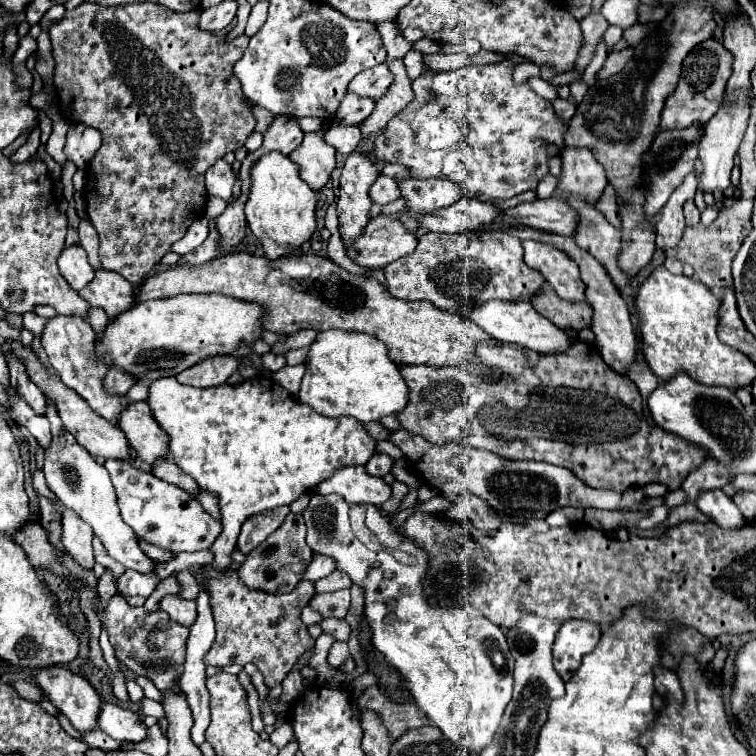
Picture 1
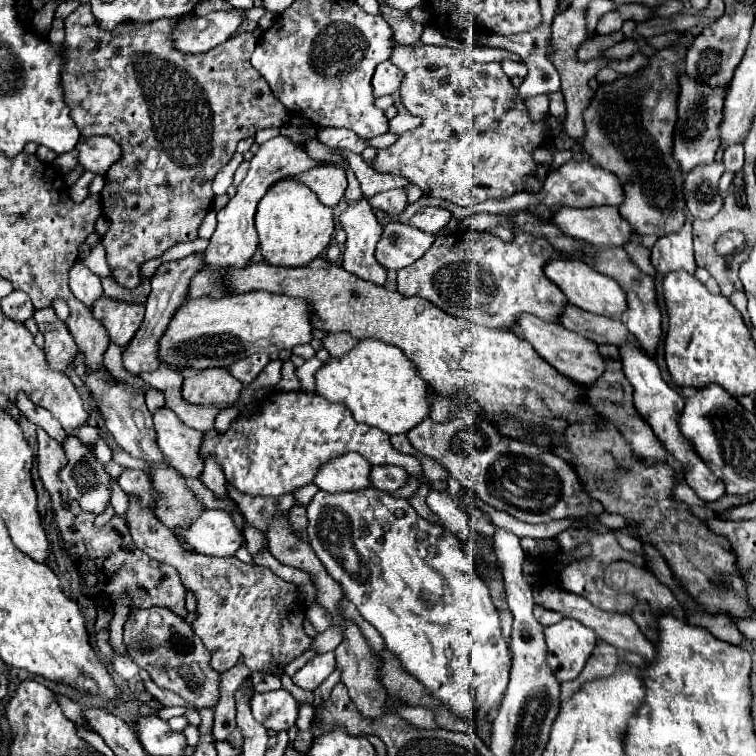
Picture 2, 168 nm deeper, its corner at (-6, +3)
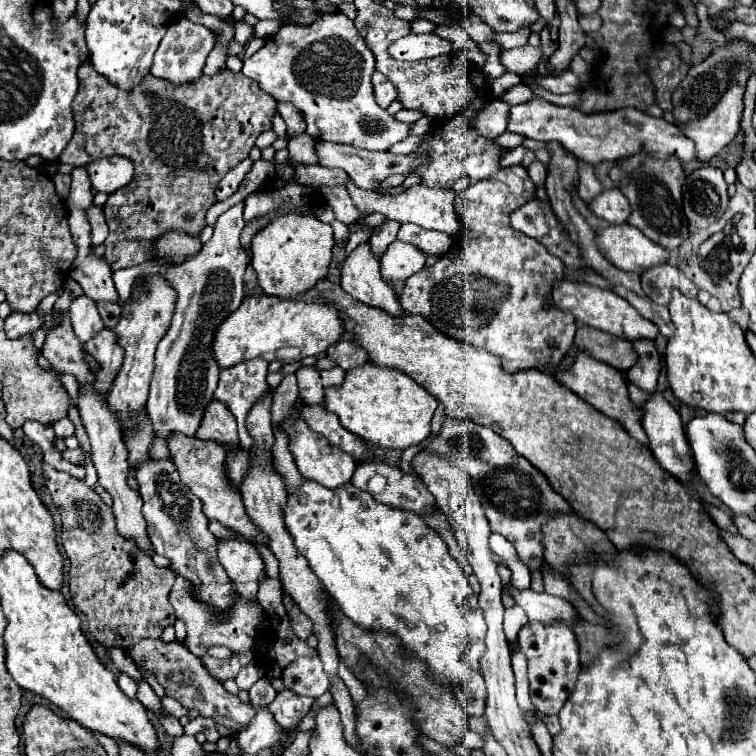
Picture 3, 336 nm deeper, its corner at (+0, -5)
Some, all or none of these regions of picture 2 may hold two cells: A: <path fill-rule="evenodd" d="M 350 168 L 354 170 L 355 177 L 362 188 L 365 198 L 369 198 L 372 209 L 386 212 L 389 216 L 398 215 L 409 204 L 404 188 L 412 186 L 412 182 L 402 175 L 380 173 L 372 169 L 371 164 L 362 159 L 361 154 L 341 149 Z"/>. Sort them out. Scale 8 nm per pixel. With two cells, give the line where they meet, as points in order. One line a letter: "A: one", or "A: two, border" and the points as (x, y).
A: two, border (402, 189), (385, 189), (375, 193), (369, 199)

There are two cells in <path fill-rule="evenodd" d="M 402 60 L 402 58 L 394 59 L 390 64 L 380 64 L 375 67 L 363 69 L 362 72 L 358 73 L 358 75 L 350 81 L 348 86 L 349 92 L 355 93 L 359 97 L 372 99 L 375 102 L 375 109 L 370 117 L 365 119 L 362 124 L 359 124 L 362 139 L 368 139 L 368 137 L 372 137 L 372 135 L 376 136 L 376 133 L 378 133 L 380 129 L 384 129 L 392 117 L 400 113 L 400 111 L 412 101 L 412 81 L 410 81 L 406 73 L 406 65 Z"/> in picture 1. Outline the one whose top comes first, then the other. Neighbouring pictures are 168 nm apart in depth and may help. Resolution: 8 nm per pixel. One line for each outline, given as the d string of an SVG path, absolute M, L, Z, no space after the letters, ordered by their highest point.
M402 58L394 59L389 64L389 69L395 77L394 82L388 88L387 93L375 102L375 109L370 117L365 119L362 124L359 124L362 139L368 139L372 135L376 136L376 133L380 129L384 129L392 117L400 113L412 101L412 81L406 73L406 65L402 60Z
M380 64L375 67L363 69L352 81L350 81L348 90L359 97L379 101L388 88L394 82L394 74L389 69L389 64Z

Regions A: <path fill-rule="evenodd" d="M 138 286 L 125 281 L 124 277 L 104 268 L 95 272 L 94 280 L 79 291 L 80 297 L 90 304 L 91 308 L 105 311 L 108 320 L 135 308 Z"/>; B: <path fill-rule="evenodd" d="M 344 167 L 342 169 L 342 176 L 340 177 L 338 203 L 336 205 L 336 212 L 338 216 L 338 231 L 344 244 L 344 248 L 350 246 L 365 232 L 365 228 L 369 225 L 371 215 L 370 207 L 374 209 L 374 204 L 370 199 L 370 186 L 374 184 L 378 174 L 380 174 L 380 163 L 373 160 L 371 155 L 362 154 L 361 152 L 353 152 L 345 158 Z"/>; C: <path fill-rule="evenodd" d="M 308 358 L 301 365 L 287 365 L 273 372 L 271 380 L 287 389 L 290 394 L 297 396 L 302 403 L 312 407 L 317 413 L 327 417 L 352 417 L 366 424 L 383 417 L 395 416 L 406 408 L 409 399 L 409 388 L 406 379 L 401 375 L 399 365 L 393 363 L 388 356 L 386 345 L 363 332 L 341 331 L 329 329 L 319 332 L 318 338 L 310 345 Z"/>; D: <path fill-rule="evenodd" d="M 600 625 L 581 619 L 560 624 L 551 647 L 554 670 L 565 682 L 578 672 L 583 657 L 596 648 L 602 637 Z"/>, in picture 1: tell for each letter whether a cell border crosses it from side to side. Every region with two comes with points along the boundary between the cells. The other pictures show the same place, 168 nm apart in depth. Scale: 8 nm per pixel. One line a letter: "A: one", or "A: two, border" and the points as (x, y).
A: one
B: one
C: two, border (305, 363), (306, 368), (300, 381), (297, 395)
D: one

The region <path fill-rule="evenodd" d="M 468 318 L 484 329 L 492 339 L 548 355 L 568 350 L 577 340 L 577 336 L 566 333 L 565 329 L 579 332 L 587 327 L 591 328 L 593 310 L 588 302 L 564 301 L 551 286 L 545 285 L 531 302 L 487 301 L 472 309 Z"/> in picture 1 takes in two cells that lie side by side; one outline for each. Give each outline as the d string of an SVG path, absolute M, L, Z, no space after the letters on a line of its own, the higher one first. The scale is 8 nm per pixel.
M545 285L531 300L537 313L560 329L582 331L592 326L593 310L588 302L564 301L551 286Z
M487 301L483 305L472 309L468 318L476 323L478 327L484 329L492 339L525 347L525 349L531 349L538 354L562 353L568 350L577 340L577 336L566 333L560 327L553 325L546 317L537 313L529 301Z

